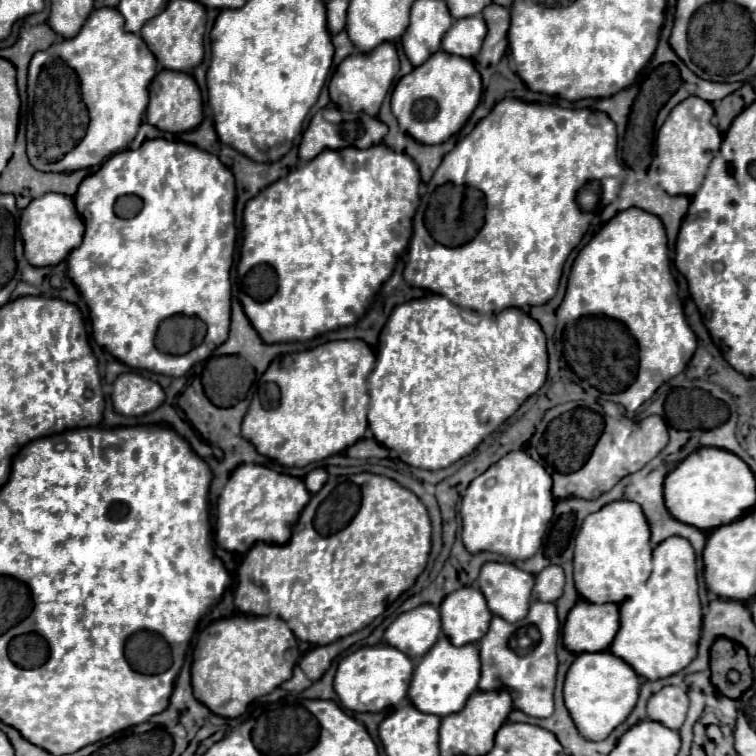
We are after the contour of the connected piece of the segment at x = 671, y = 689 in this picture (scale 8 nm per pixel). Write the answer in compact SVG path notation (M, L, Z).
M665 686L655 692L647 704L647 716L673 730L679 730L689 708L687 692L679 686Z

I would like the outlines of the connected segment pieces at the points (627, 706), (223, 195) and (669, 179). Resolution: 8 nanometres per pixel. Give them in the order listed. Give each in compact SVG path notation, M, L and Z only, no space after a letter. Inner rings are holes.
M609 650L583 652L575 656L565 678L565 706L587 740L603 740L631 714L639 696L639 686L635 670Z
M153 138L145 140L137 150L123 150L119 154L113 154L95 174L87 176L79 184L75 206L87 226L87 232L81 246L69 254L67 266L69 278L89 306L95 342L131 368L151 370L165 376L185 376L191 366L207 360L211 352L227 340L231 321L230 272L237 238L237 228L233 224L233 174L221 164L215 154L209 154L193 144ZM123 198L133 200L121 204ZM193 316L199 316L209 328L209 340L205 340L197 348L193 348L191 344L195 330Z
M689 96L667 116L657 134L657 160L661 188L671 196L693 196L707 172L709 162L721 146L721 130L713 124L715 110L707 100Z

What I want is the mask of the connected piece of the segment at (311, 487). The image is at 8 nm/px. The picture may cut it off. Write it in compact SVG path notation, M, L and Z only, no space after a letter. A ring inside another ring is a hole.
M315 468L315 470L311 470L311 472L305 476L305 486L307 486L307 490L309 490L311 494L315 494L315 492L321 490L321 486L325 484L325 480L327 480L325 468Z

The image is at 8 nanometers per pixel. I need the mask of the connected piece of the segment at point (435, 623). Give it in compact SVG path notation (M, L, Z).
M421 604L415 610L403 612L387 630L385 642L401 648L411 658L423 656L441 636L441 618L435 606Z

